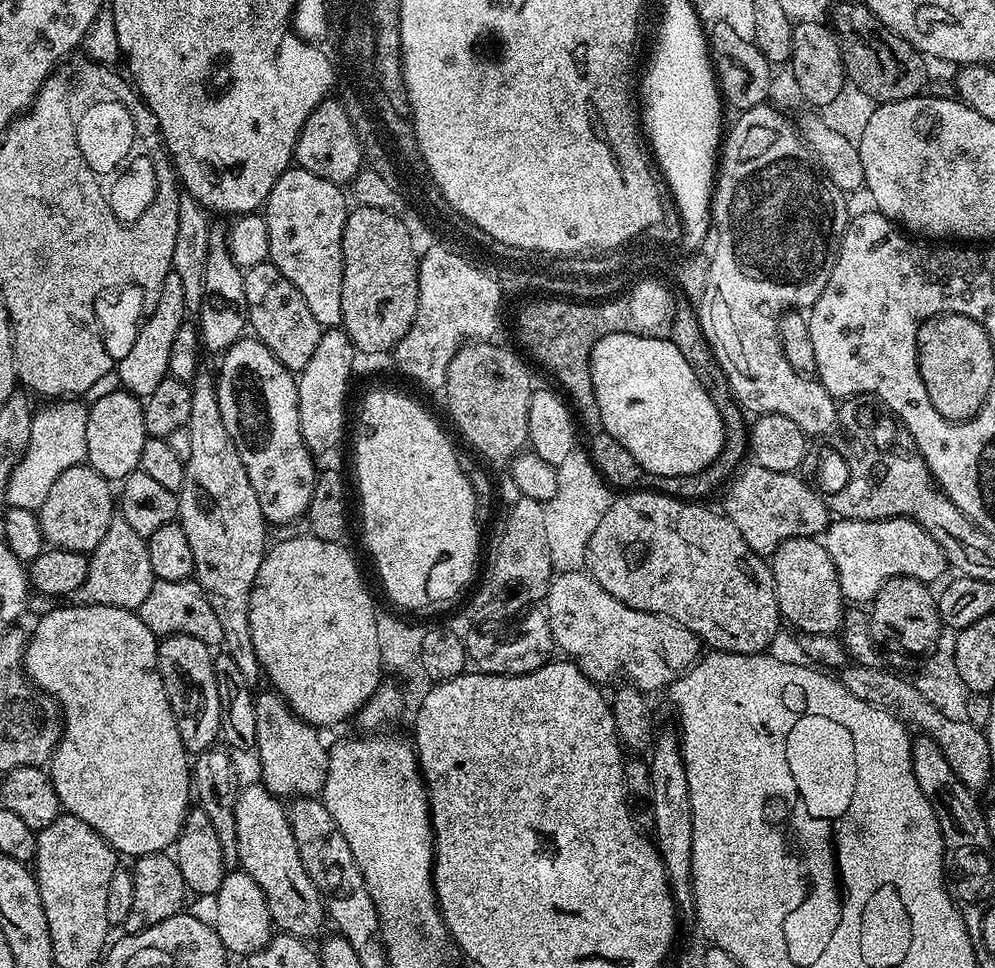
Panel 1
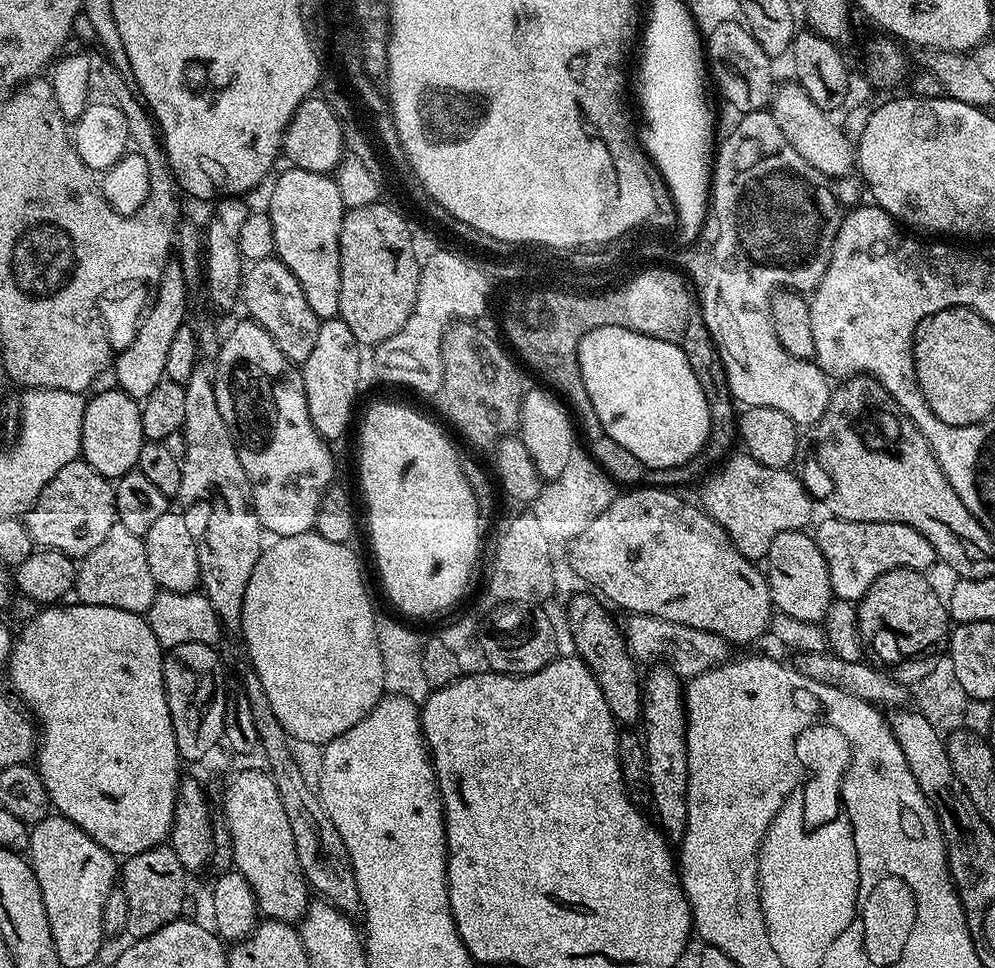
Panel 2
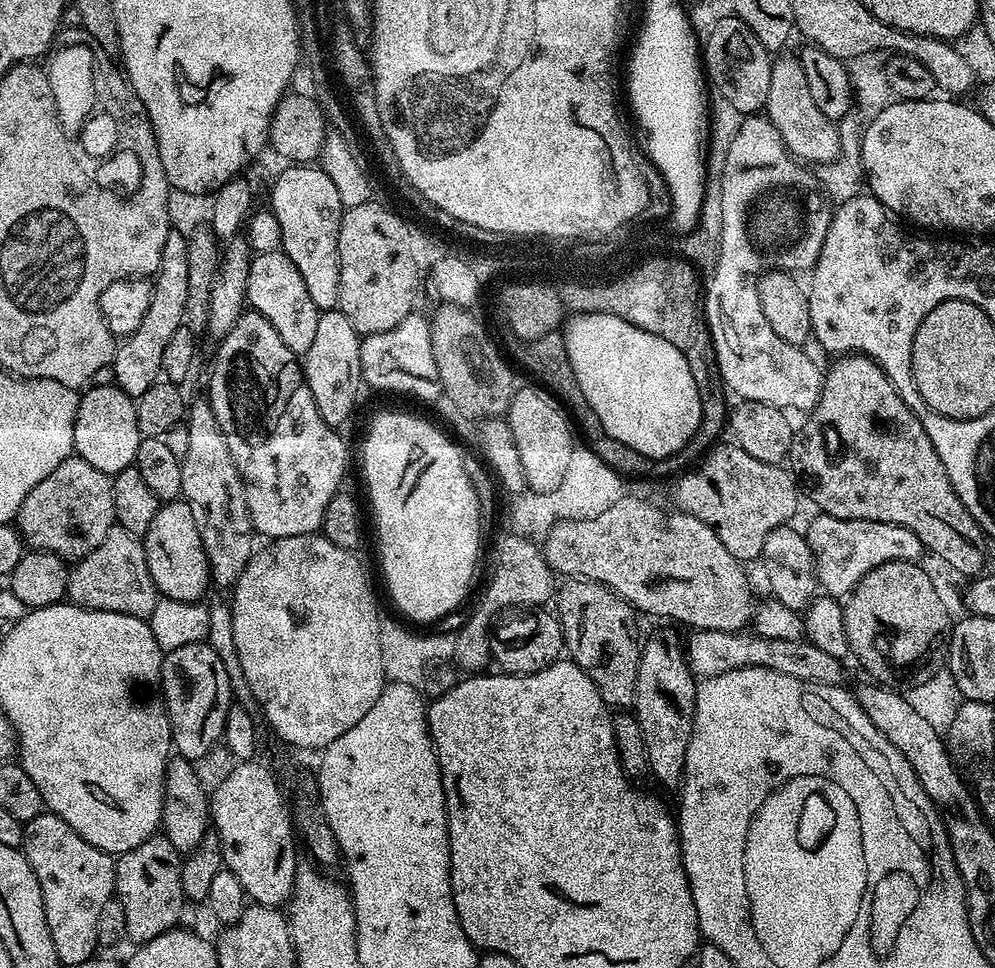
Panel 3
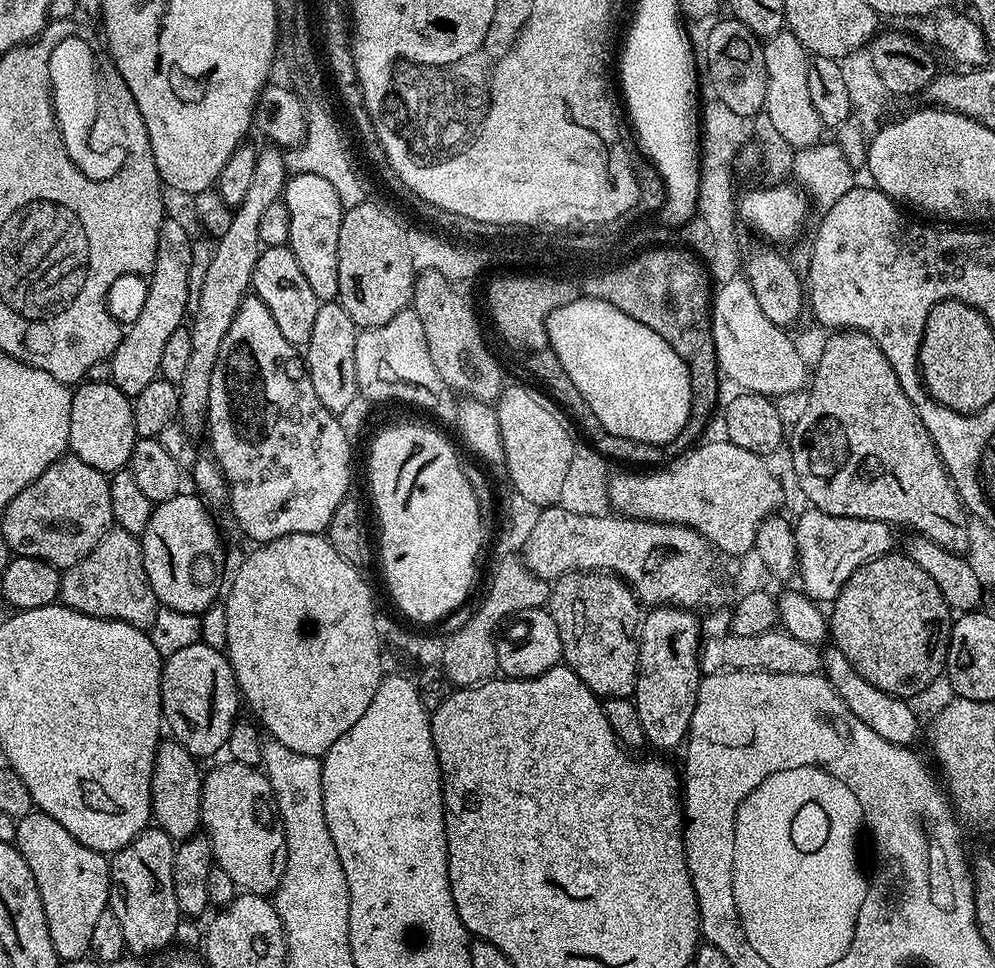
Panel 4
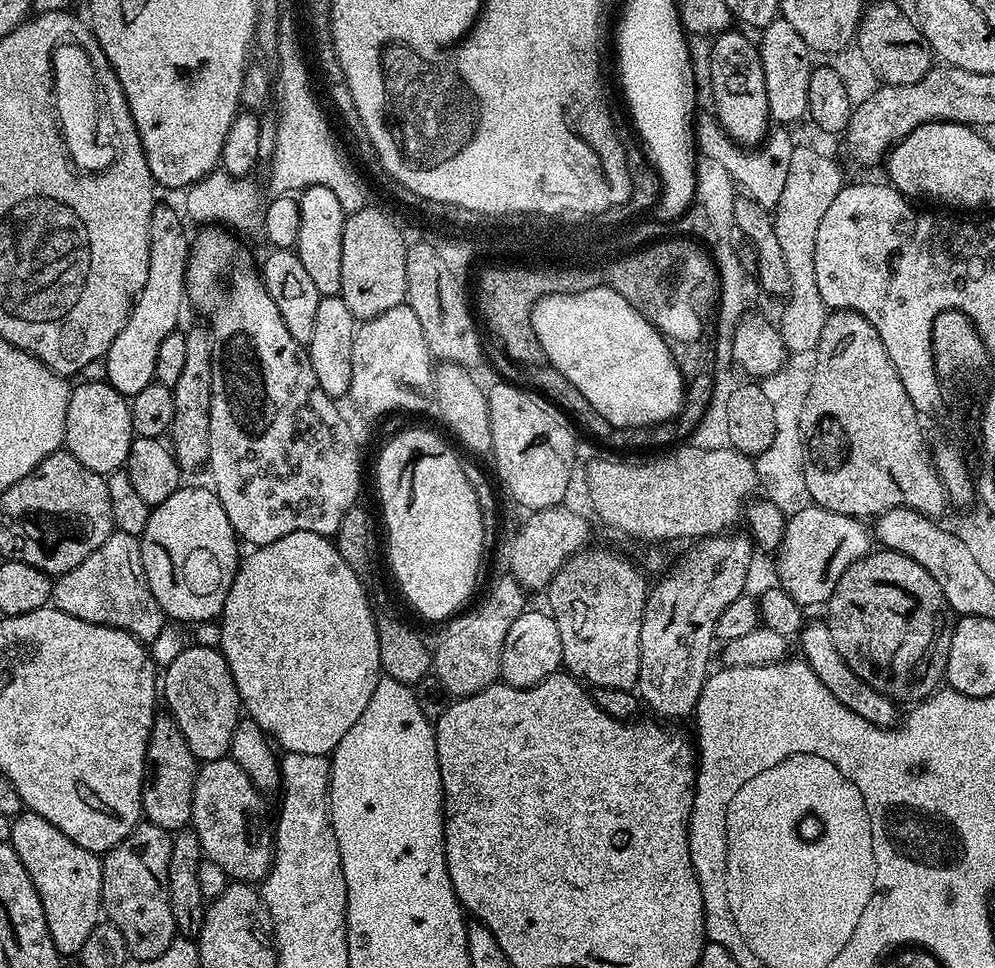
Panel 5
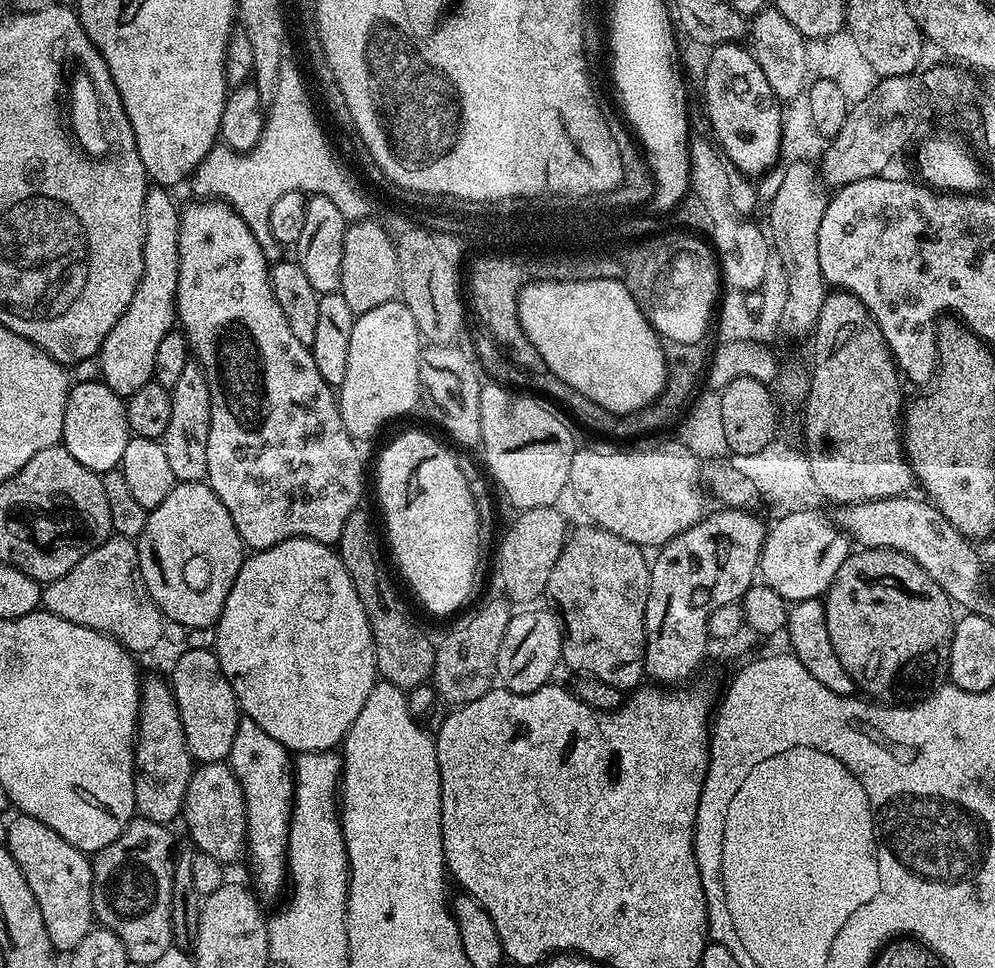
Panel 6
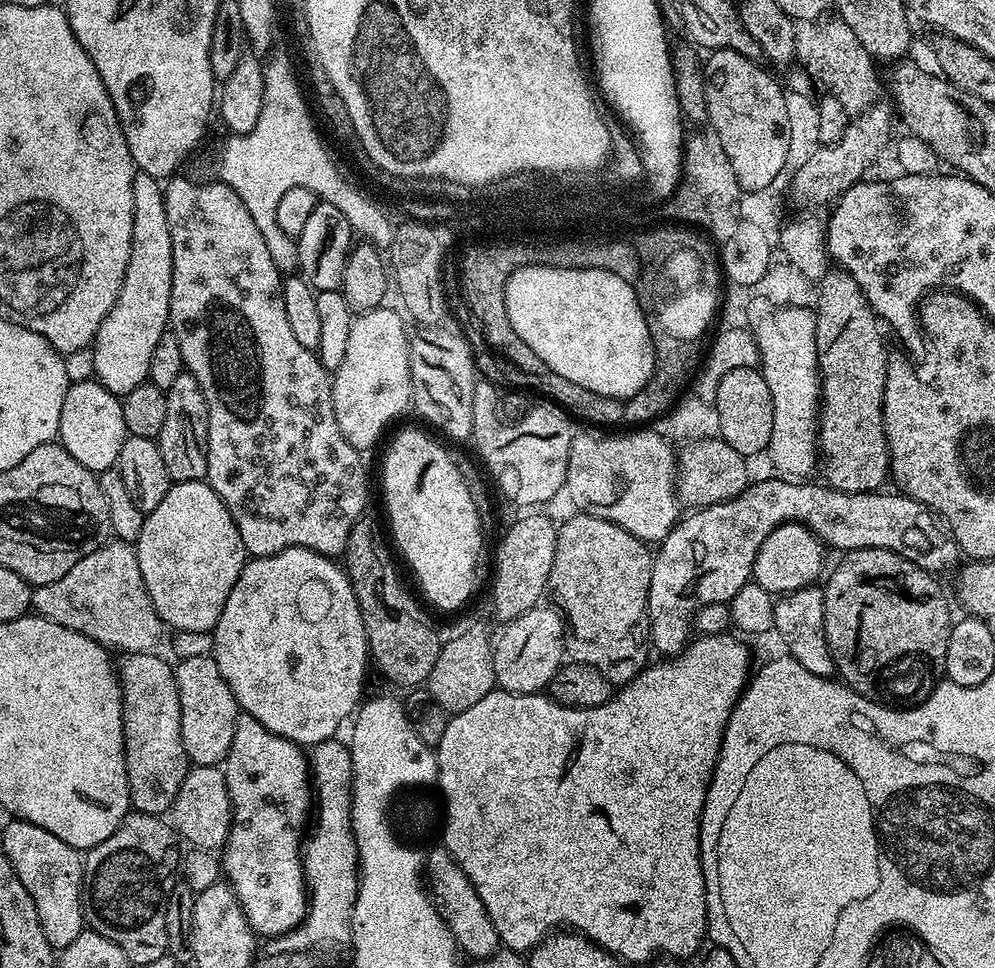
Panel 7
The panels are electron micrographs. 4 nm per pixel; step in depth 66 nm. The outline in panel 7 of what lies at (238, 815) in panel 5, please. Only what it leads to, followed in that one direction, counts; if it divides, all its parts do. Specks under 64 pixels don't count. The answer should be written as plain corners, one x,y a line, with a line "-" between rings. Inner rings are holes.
220,766
189,767
182,786
178,786
178,794
170,809
170,823
175,835
180,836
194,848
223,849
230,834
232,825
232,803
226,786
224,769

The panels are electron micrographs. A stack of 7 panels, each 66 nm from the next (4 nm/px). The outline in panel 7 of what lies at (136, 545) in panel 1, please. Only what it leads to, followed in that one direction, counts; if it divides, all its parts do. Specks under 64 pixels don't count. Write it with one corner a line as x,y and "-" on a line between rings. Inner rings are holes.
117,539
103,544
94,554
86,554
58,582
35,585
31,611
50,622
58,622
58,626
66,626
66,630
78,630
78,634
86,634
86,638
109,650
117,648
120,654
155,653
166,633
166,625
158,610
154,610
146,582
142,582
135,547

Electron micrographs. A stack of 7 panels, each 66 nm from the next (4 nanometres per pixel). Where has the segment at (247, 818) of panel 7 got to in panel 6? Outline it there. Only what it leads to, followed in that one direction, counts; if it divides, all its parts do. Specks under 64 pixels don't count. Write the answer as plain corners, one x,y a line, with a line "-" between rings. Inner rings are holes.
241,718
227,763
238,778
248,815
247,859
252,859
252,880
261,897
272,896
286,884
288,823
292,817
293,757
262,726

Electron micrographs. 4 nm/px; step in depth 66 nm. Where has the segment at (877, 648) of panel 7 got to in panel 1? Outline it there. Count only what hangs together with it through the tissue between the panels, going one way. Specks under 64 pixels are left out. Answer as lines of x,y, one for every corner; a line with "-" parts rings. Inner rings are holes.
896,576
887,580
870,602
872,637
885,653
923,657
937,647
936,639
942,633
940,605
928,588
931,587
925,581
915,580
912,576

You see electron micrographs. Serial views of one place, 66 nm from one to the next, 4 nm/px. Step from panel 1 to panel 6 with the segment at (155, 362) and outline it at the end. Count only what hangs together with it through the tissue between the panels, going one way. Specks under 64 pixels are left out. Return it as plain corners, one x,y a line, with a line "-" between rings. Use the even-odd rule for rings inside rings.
149,187
144,203
144,269
140,275
140,281
136,287
136,293
130,298
130,306
114,322
114,330
106,334
98,353
100,361
100,376
102,383
110,390
114,390
121,398
133,396
142,386
146,386
152,380
154,370
154,357
158,351
158,345
166,334
173,331
177,323
176,318
176,291
178,290
178,234
180,233
181,209
176,208
172,196
167,187

